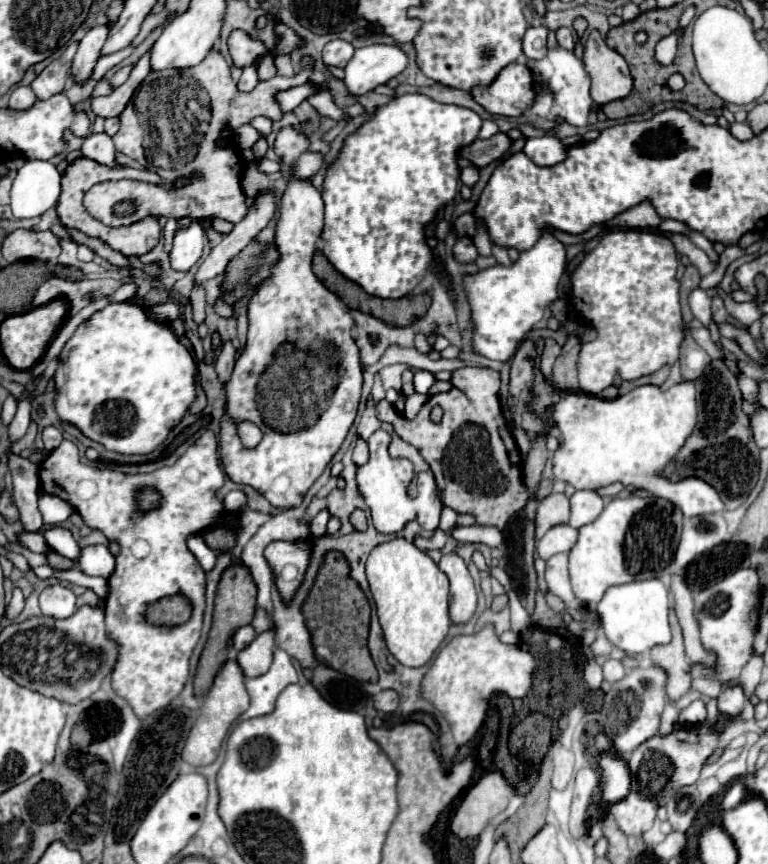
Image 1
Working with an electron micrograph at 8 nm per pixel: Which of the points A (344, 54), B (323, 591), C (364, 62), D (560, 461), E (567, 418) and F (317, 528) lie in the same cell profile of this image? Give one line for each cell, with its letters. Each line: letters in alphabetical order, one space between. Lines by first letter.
A
B
C
D E
F

